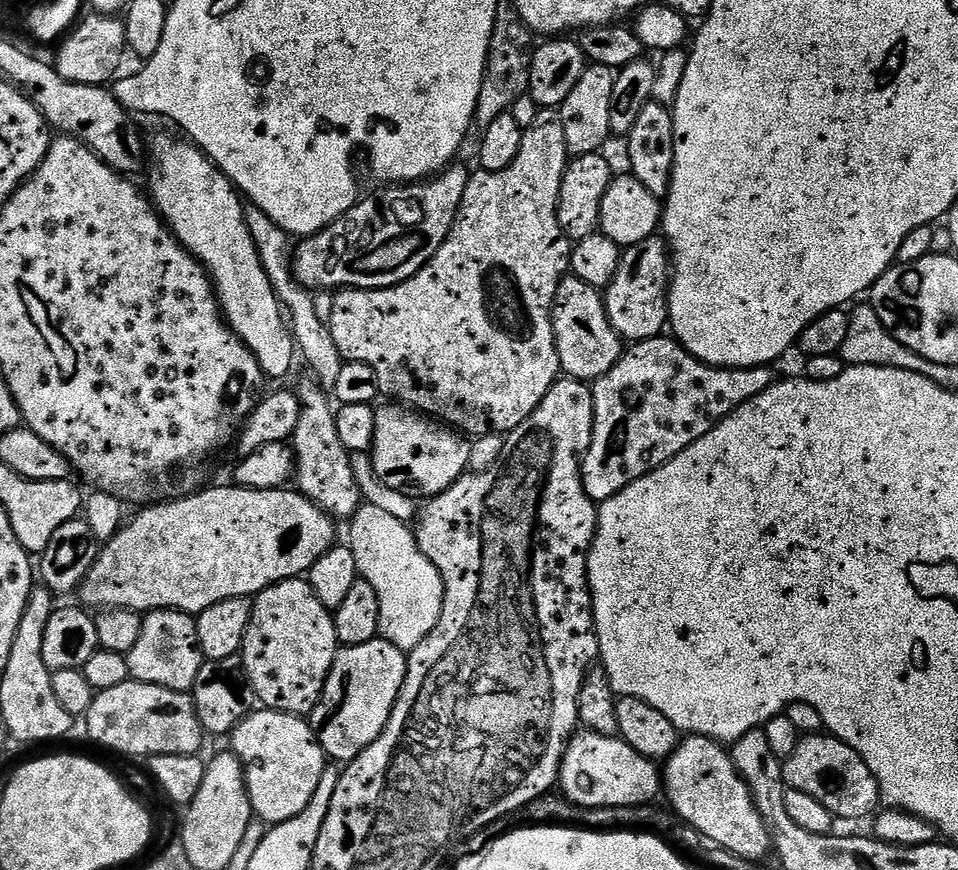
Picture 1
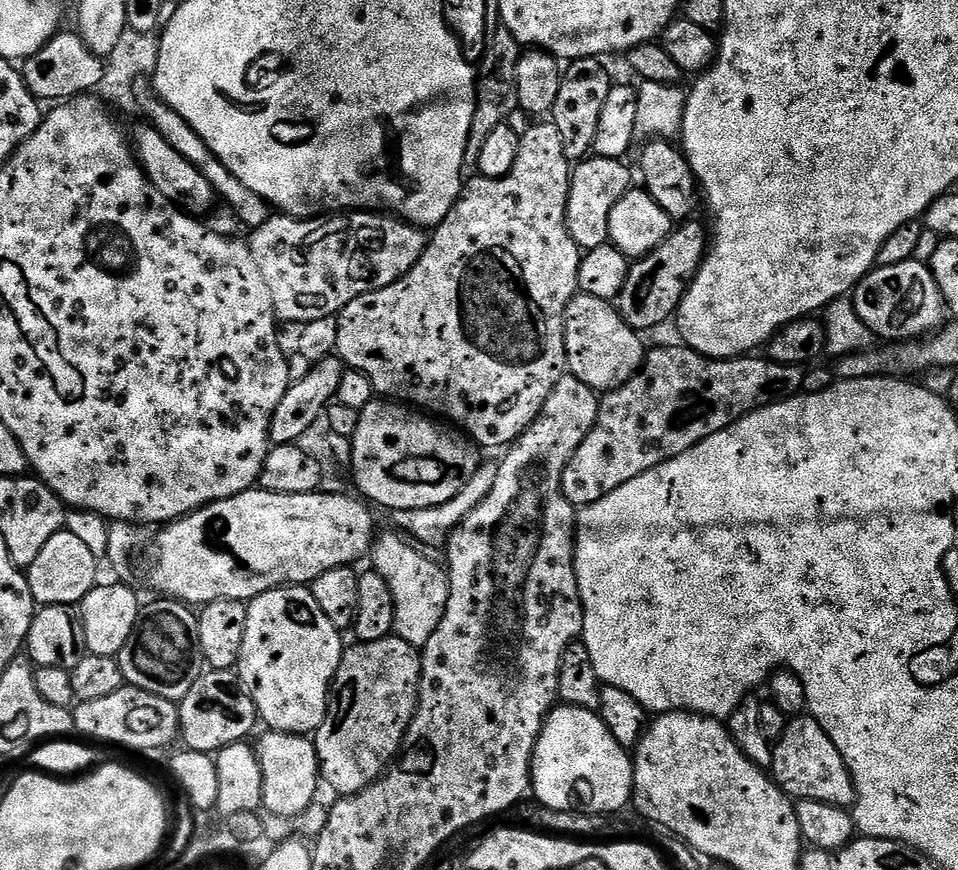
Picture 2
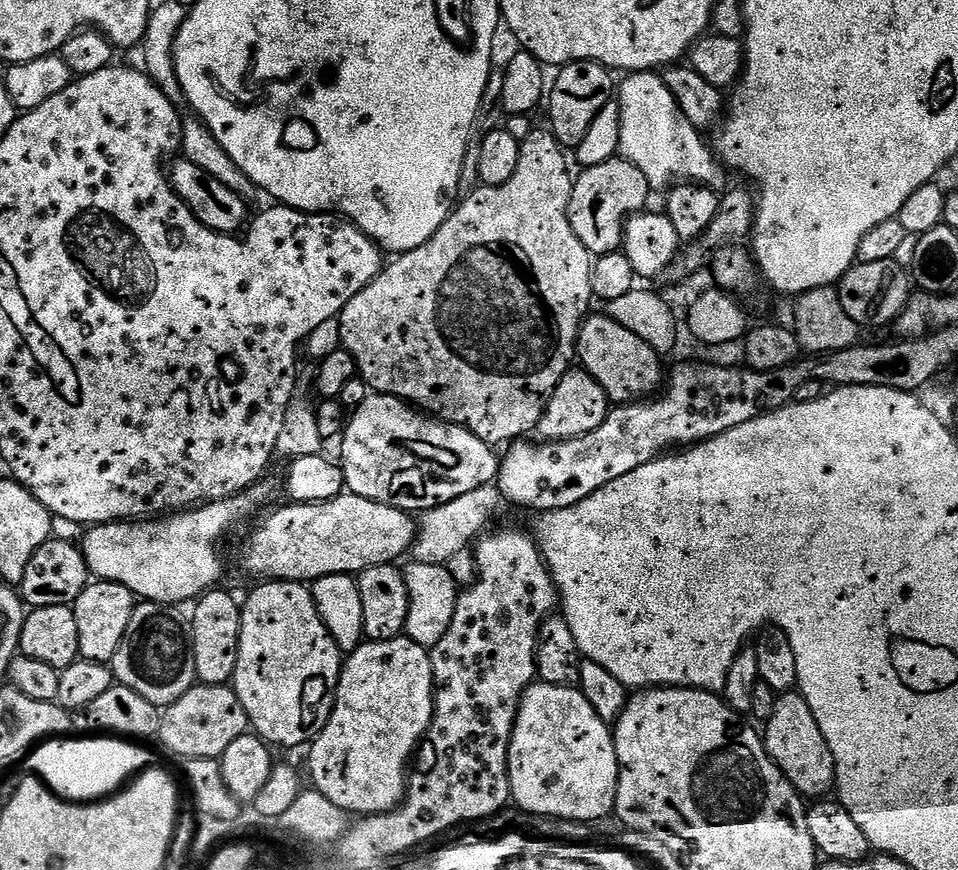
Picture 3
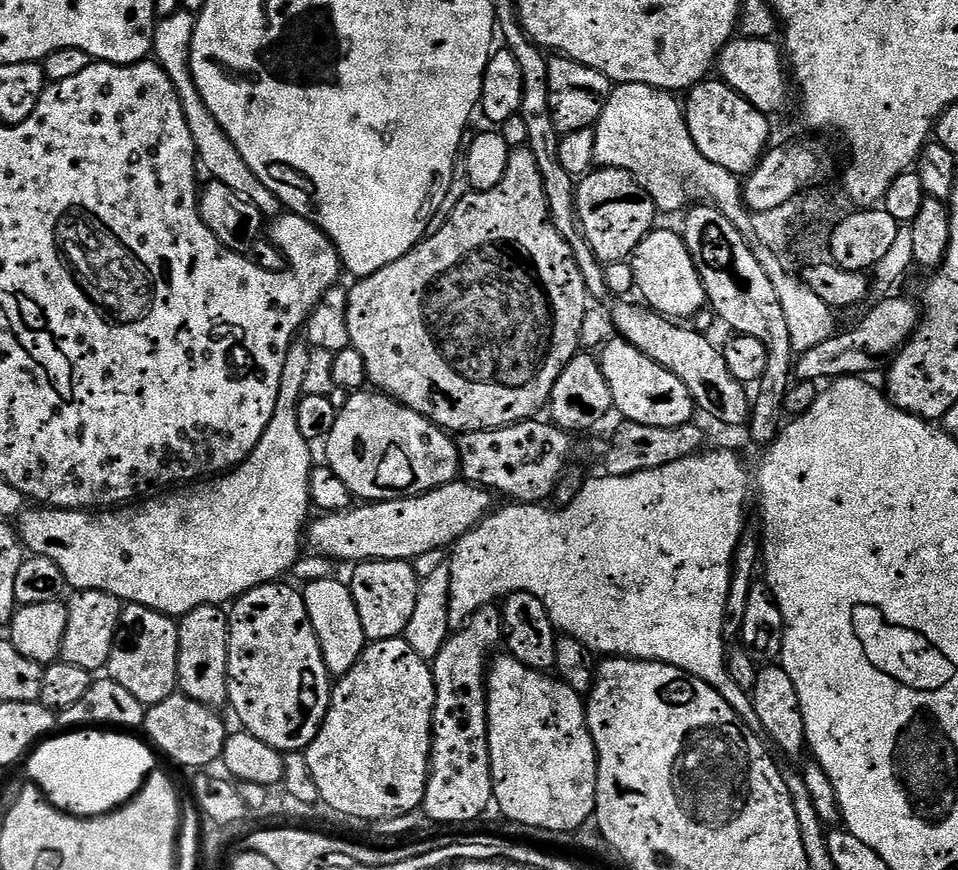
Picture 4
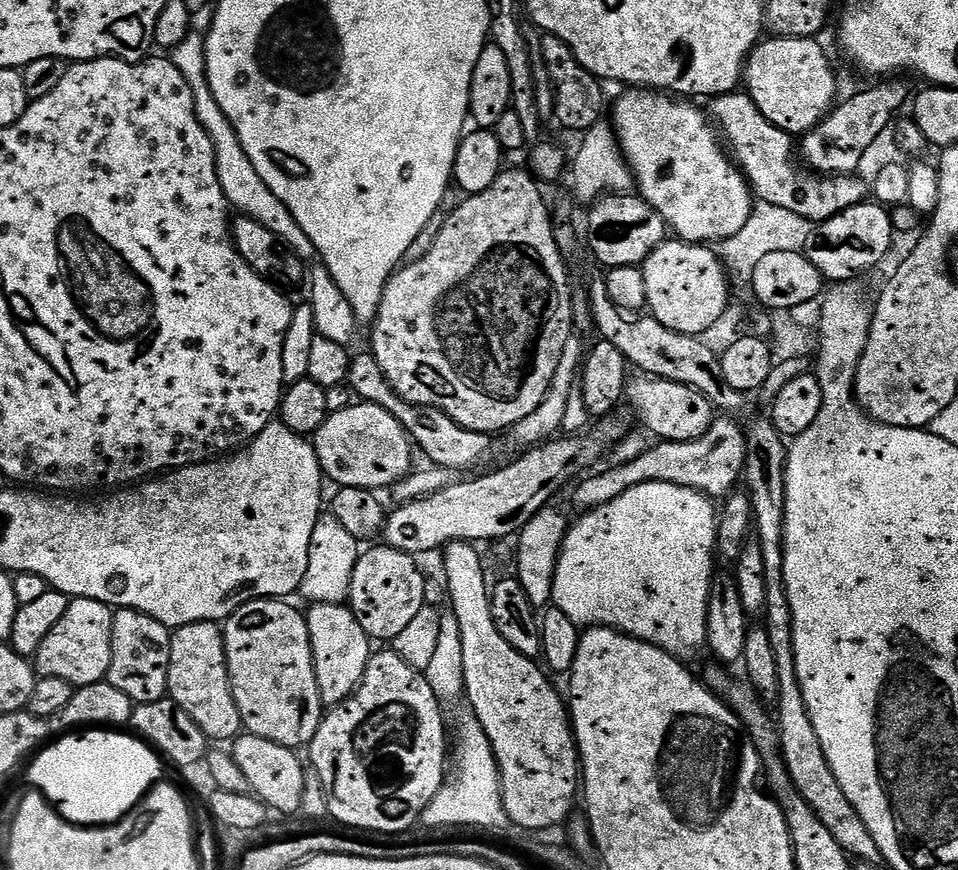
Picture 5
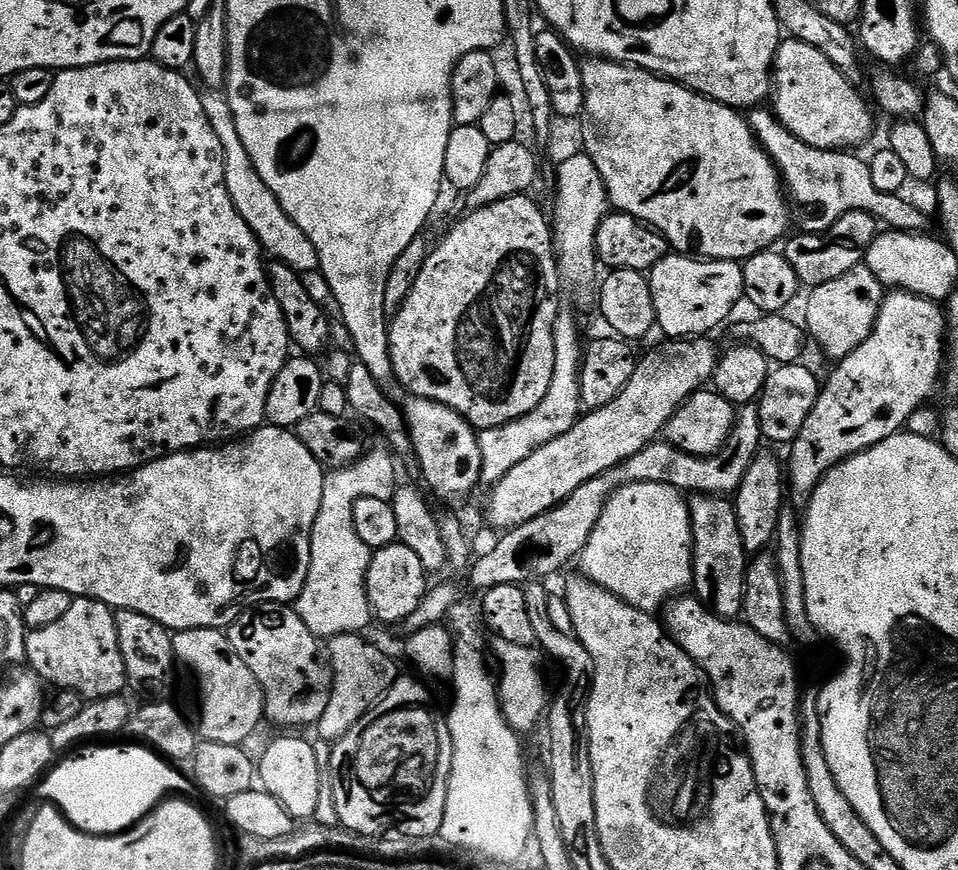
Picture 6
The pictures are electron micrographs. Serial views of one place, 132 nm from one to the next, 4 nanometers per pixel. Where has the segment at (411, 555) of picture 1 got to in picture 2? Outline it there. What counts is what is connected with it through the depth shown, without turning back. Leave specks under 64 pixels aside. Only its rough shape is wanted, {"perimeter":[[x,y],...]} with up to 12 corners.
{"perimeter":[[403,535],[375,537],[371,567],[394,596],[395,635],[438,630],[448,573]]}

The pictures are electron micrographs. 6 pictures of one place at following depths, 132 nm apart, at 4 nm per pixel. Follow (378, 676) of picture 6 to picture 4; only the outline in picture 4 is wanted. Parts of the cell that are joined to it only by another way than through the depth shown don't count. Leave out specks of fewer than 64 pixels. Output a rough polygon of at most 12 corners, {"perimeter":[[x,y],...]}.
{"perimeter":[[310,580],[304,605],[329,677],[366,647],[351,587]]}

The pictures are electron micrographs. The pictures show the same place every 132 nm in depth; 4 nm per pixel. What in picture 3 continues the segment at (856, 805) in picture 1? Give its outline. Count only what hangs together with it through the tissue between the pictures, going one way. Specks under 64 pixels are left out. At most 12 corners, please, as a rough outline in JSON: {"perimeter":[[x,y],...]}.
{"perimeter":[[799,691],[777,695],[762,739],[801,796],[835,789],[834,754]]}

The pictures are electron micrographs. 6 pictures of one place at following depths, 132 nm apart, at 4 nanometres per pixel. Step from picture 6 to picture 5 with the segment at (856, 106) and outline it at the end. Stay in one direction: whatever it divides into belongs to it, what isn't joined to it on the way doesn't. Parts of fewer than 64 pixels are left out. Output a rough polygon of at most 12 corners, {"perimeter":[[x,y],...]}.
{"perimeter":[[764,38],[744,66],[748,97],[803,137],[837,103],[819,39]]}

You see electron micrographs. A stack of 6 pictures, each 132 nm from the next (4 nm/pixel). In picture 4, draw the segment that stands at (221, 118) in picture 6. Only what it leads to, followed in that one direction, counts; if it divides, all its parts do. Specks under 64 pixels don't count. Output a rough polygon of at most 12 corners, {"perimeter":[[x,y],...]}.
{"perimeter":[[197,13],[157,23],[152,43],[182,102],[199,167],[279,217],[280,199],[246,166],[192,73]]}

